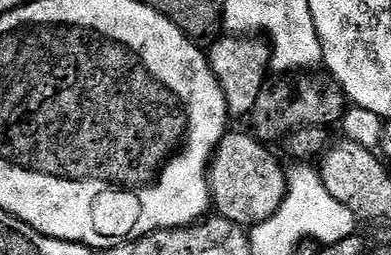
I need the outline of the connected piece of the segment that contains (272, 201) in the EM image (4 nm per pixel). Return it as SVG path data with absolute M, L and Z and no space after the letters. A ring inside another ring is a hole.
M227 132L210 158L210 200L217 216L227 217L243 227L268 219L286 197L287 170L269 153L267 146L249 132Z

